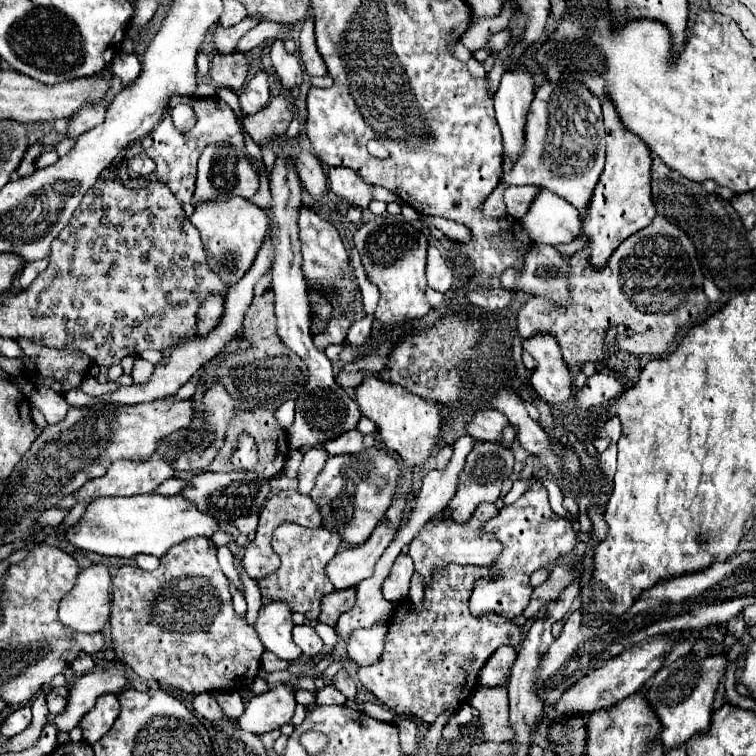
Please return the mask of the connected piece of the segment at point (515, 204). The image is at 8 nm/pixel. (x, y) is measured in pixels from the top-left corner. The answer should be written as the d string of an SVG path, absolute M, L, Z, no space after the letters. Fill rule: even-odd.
M524 185L524 187L508 187L504 191L504 203L508 207L508 215L520 219L526 215L538 187L534 185Z

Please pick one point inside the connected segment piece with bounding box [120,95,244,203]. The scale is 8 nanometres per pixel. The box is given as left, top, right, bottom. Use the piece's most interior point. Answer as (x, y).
(175, 154)

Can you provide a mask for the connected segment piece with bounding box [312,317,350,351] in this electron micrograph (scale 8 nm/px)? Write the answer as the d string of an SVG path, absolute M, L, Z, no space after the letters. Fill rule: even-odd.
M330 317L326 329L324 329L322 333L312 335L314 345L316 345L320 351L324 351L328 345L344 343L346 333L348 333L348 327L350 327L350 321L348 321L348 319L342 319L342 317Z

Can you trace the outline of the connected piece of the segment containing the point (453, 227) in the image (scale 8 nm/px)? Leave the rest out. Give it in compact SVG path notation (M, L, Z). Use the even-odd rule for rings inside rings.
M420 217L424 225L432 225L434 219L434 227L438 227L440 231L444 231L444 235L452 241L458 243L468 243L472 239L470 230L461 223L456 223L453 220L444 219L444 217Z

